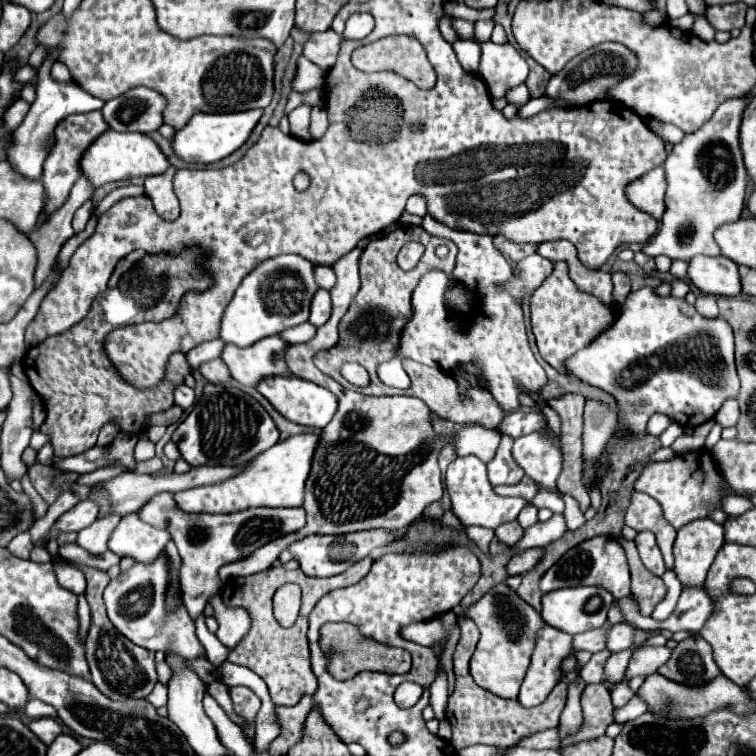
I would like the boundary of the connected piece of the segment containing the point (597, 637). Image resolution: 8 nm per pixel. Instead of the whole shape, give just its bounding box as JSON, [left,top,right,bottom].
[570,625,608,655]

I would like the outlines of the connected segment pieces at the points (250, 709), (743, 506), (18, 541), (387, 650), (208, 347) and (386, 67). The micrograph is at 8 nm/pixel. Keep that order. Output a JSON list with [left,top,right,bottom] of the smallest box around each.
[[230,686,260,739],[722,493,750,515],[7,531,34,559],[322,622,412,679],[186,339,226,367],[352,35,436,89]]

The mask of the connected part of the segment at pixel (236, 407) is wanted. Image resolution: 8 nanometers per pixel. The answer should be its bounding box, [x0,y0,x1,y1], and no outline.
[172,383,278,465]

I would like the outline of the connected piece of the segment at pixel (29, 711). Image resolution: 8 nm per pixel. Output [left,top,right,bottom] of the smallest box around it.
[24,699,56,719]

